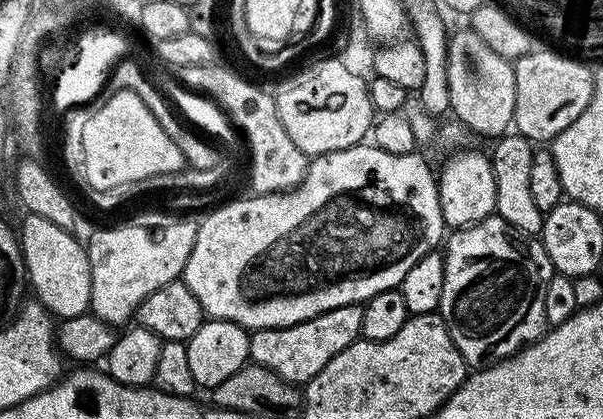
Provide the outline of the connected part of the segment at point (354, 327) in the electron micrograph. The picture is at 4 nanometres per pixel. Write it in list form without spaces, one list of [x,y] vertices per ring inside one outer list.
[[[360,304],[335,307],[323,315],[313,317],[303,323],[278,329],[254,329],[249,335],[249,355],[252,364],[262,365],[285,381],[304,383],[319,375],[327,363],[343,347],[351,347],[361,337],[363,308]]]

